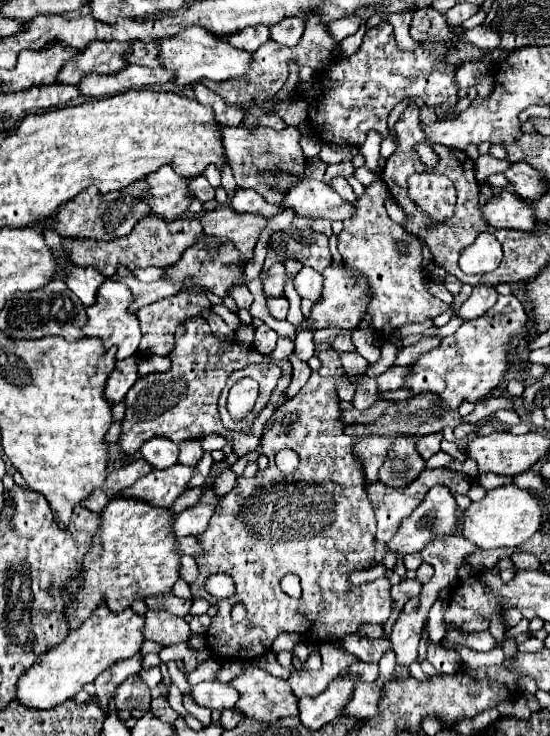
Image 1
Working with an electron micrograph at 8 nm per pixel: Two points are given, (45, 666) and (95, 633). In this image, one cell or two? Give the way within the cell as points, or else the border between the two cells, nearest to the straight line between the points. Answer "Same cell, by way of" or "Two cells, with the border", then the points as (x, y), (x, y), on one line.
Same cell, by way of (90, 639)

